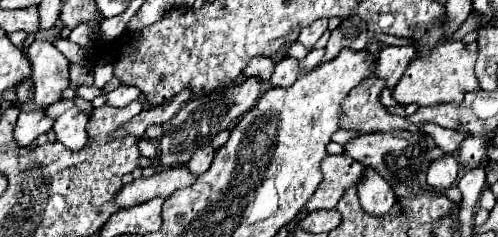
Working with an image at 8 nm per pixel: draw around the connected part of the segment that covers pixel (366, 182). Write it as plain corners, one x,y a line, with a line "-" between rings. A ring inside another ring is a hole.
366,167
364,177
358,181
358,197
360,205
364,205
364,211
376,217
388,213
390,207
396,203
392,185
372,167

